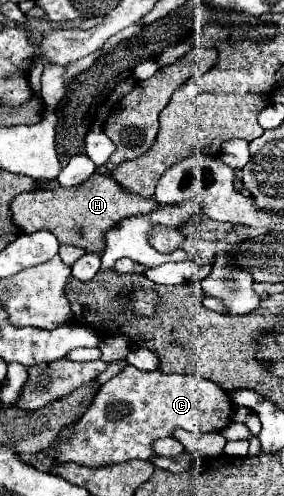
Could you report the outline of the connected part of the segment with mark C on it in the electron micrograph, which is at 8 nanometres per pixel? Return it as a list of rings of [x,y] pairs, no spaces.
[[[128,365],[94,397],[88,411],[78,419],[72,437],[58,441],[50,453],[58,463],[78,463],[86,467],[104,467],[130,459],[156,457],[152,445],[158,439],[172,437],[176,429],[186,431],[222,431],[230,425],[234,403],[216,383],[194,375],[166,375],[162,371],[140,371]]]

